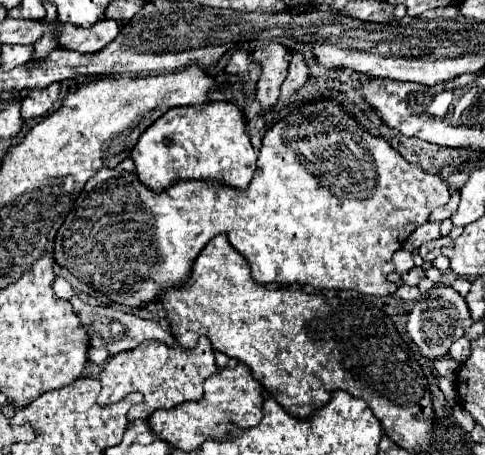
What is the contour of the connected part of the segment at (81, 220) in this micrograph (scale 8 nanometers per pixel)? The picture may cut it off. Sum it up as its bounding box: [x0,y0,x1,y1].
[55,98,449,308]

